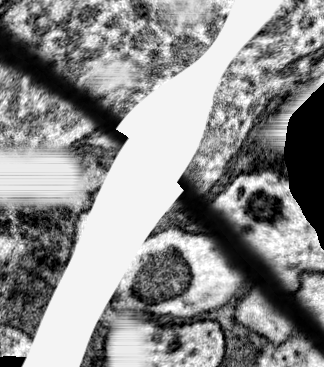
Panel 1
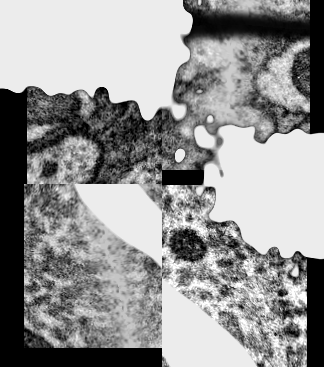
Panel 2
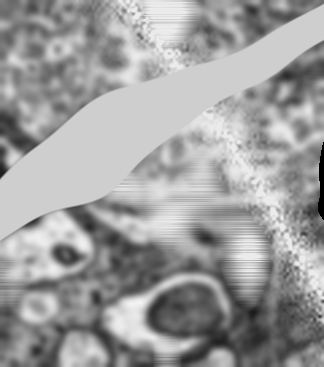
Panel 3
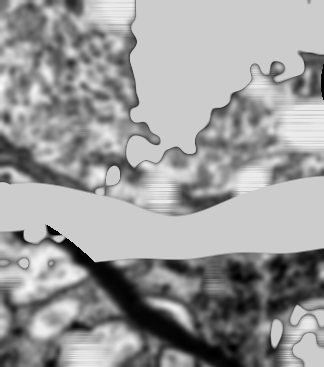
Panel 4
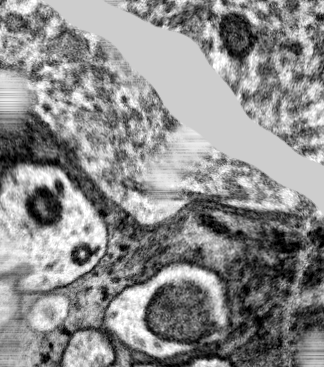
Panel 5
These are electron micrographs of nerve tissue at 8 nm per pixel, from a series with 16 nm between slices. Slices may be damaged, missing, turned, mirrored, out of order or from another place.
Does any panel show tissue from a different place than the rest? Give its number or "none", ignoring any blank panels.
none

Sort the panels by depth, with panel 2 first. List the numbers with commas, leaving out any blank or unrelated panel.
2, 3, 5, 4, 1

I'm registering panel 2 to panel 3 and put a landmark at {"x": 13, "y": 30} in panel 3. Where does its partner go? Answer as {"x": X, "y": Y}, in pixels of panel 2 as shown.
{"x": 77, "y": 287}

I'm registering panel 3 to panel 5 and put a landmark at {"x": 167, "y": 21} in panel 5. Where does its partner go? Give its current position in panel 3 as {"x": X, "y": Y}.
{"x": 75, "y": 9}

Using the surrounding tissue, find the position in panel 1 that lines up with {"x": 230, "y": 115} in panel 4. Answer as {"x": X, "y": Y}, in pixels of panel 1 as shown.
{"x": 25, "y": 90}

